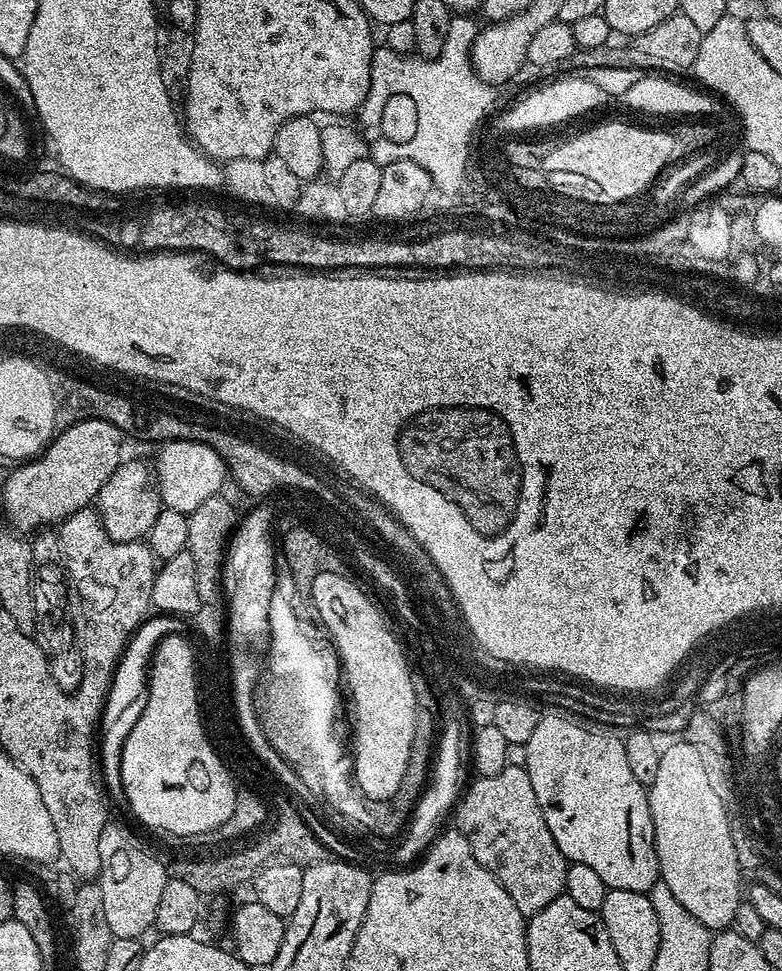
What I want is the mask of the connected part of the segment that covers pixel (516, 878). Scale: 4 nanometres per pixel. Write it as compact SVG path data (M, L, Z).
M509 766L498 774L482 776L473 781L472 785L469 783L463 789L454 808L455 827L470 842L474 858L478 858L478 862L498 878L506 894L514 898L514 906L518 906L524 917L533 916L550 906L554 898L565 895L564 883L569 861L565 860L562 850L558 850L558 842L554 842L554 834L550 834L550 826L546 826L546 818L542 818L542 806L538 806L538 797L534 794L527 768Z

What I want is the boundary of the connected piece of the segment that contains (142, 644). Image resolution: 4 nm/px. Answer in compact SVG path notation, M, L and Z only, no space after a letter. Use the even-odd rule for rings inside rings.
M156 614L144 621L128 641L124 655L116 665L116 672L112 675L112 684L108 688L108 695L102 705L102 715L98 720L98 768L102 773L102 784L106 789L106 796L113 805L122 810L128 808L128 799L122 786L122 750L126 738L130 738L130 730L134 730L134 722L142 718L142 710L146 710L148 701L148 670L152 663L152 654L156 645L165 636L171 636L177 631L177 621L167 614Z

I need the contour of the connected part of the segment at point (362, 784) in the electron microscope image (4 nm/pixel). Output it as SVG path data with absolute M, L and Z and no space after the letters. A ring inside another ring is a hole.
M320 572L312 580L312 604L316 607L316 612L320 615L320 620L324 623L326 631L332 635L334 651L340 658L340 666L342 669L342 680L346 685L346 692L352 695L352 704L350 700L350 724L352 720L352 736L356 739L356 756L354 755L354 783L361 796L372 802L386 802L398 790L398 786L402 786L402 774L406 774L406 762L410 758L410 750L412 749L409 743L412 732L412 689L408 685L408 675L405 672L404 662L400 657L400 652L397 652L396 644L393 643L392 637L382 625L379 616L373 611L371 604L364 600L364 596L356 591L356 588L351 586L353 577L346 574L343 576L340 572Z

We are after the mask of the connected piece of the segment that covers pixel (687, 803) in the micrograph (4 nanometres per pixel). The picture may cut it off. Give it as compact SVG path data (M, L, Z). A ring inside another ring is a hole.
M685 742L669 743L666 754L662 754L662 763L658 765L658 775L647 789L648 805L652 815L652 825L656 835L656 853L660 863L660 880L674 893L674 898L710 930L728 930L735 922L734 914L742 901L740 877L742 871L735 854L734 842L728 825L727 810L723 808L717 791L710 786L706 778L705 767L694 746Z

